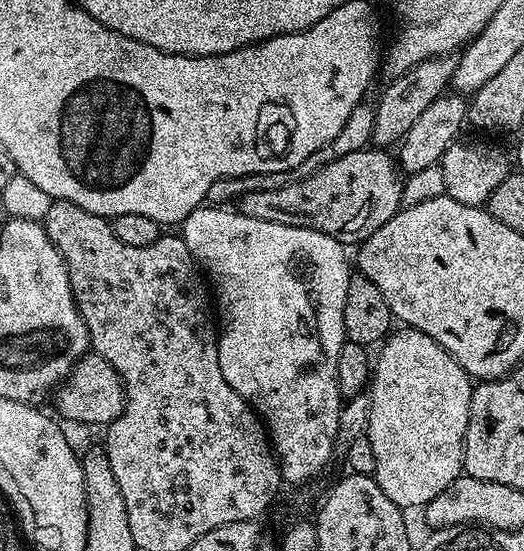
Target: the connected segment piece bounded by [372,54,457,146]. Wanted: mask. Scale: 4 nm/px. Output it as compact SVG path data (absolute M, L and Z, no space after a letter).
M452 54L435 56L418 62L418 66L414 66L408 72L403 72L401 76L391 77L387 81L389 84L385 86L384 93L380 96L380 101L375 101L374 104L376 113L374 114L372 144L376 146L399 145L410 130L410 126L414 126L418 114L423 114L426 106L430 106L430 102L445 95L446 89L451 85L456 62L457 57Z

